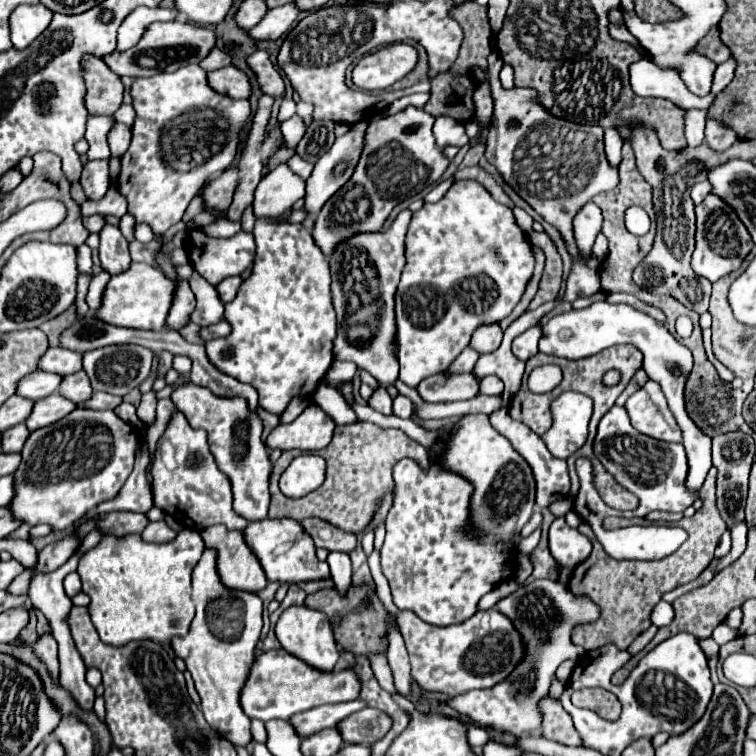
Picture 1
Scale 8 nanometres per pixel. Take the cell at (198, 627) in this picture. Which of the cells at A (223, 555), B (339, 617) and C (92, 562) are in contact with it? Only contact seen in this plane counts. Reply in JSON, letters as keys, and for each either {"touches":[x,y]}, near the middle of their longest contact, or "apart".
{"A":{"touches":[220,579]},"B":"apart","C":{"touches":[191,600]}}

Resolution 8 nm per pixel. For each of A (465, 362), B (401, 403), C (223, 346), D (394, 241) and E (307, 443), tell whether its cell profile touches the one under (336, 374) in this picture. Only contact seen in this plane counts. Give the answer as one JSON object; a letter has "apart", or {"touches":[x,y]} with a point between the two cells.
{"A":"apart","B":"apart","C":{"touches":[327,370]},"D":{"touches":[347,361]},"E":"apart"}

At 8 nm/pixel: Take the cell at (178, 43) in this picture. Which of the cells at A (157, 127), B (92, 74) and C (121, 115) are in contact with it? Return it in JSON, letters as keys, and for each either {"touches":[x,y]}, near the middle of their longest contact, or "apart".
{"A":{"touches":[167,70]},"B":{"touches":[109,68]},"C":{"touches":[128,76]}}

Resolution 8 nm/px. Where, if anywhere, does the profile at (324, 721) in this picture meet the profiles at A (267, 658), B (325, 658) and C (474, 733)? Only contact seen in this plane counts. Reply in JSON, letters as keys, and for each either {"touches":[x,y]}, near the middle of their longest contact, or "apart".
{"A":{"touches":[322,705]},"B":"apart","C":"apart"}

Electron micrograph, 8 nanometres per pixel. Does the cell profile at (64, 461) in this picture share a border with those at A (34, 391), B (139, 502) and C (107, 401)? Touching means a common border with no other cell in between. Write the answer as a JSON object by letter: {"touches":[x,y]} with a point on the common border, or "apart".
{"A":"apart","B":{"touches":[122,485]},"C":{"touches":[94,409]}}

